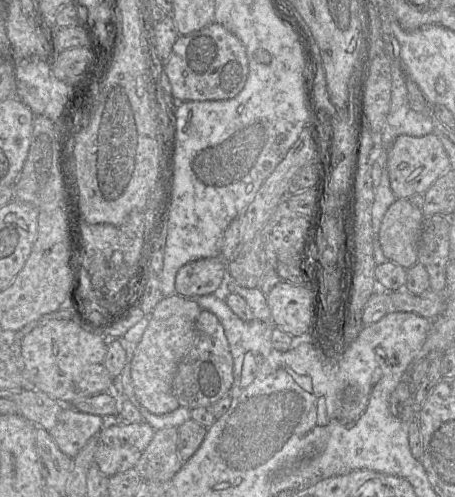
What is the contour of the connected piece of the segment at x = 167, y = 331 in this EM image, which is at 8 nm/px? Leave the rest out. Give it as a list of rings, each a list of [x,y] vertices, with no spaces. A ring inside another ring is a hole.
[[[173,294],[163,297],[150,314],[148,326],[133,354],[131,378],[136,398],[152,414],[167,414],[180,406],[173,393],[173,378],[179,362],[192,344],[201,310],[193,299]]]

